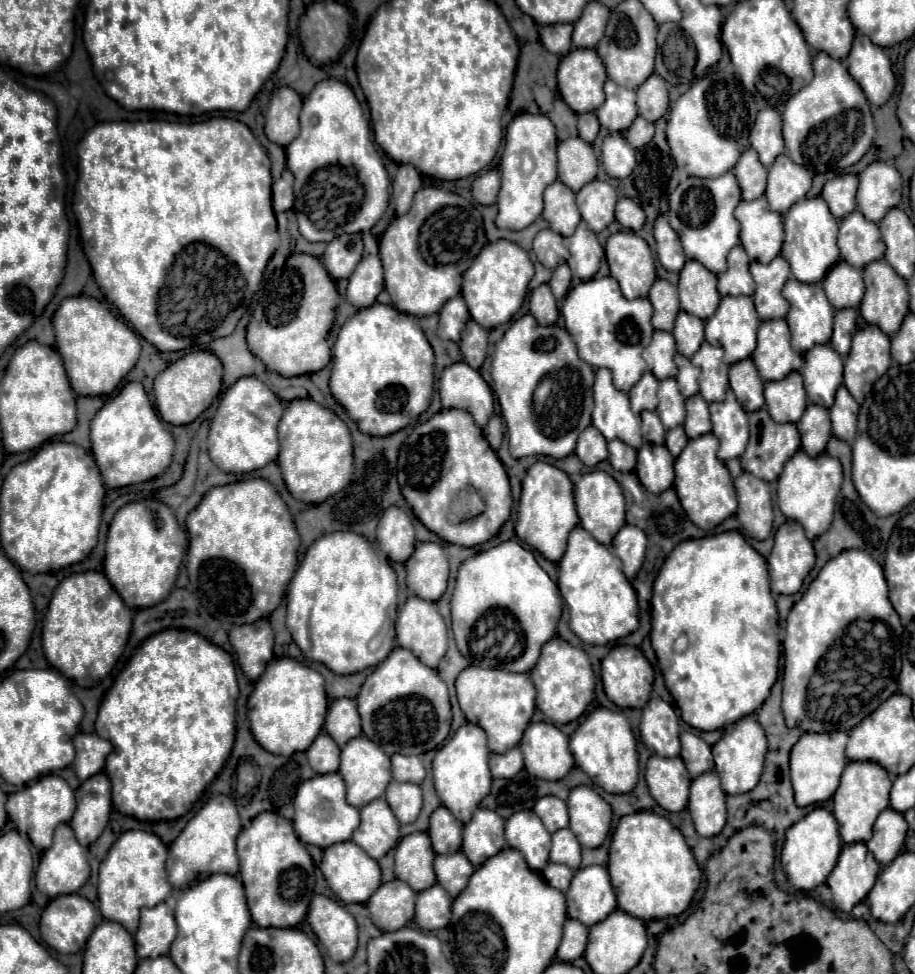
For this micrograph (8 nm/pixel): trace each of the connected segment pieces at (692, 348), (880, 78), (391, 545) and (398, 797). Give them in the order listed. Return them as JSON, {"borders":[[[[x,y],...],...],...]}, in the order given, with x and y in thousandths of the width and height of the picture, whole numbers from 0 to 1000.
{"borders":[[[[743,320],[734,343],[739,347],[741,363],[756,368],[761,363],[761,359],[765,357],[765,353],[769,351],[769,329],[761,326],[752,320]]],[[[936,35],[931,53],[927,55],[927,74],[955,109],[966,109],[979,90],[973,60],[944,35]]],[[[428,520],[422,522],[411,544],[411,561],[420,567],[428,577],[444,577],[452,567],[452,540],[448,530]]],[[[426,803],[422,811],[422,823],[437,842],[437,846],[448,846],[457,840],[461,830],[461,809],[446,803]]]]}

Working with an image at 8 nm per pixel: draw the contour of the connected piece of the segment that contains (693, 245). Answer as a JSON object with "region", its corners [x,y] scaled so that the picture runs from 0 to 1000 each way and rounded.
{"region":[[[793,177],[785,183],[750,183],[734,199],[732,199],[732,232],[743,242],[748,253],[748,261],[754,267],[765,267],[776,279],[789,281],[796,271],[796,259],[809,248],[809,228],[802,224],[802,214],[811,205],[809,191],[804,189],[804,181]]]}

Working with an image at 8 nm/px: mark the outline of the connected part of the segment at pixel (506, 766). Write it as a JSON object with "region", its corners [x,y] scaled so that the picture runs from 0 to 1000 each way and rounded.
{"region":[[[560,768],[551,774],[538,774],[536,789],[538,789],[540,799],[562,799],[573,789],[568,768]]]}

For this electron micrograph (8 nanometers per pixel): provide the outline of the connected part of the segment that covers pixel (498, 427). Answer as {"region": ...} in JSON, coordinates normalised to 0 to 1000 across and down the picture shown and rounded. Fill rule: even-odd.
{"region":[[[538,427],[538,429],[533,431],[533,435],[529,437],[529,448],[531,448],[531,452],[538,456],[540,462],[546,460],[549,450],[551,450],[551,437],[549,437],[549,429],[546,429],[546,427]]]}

